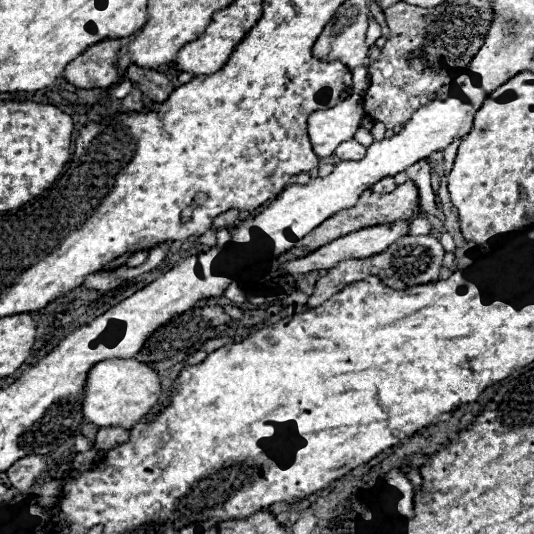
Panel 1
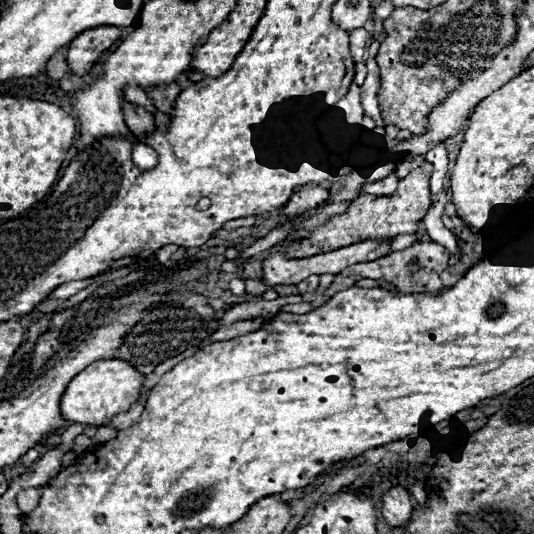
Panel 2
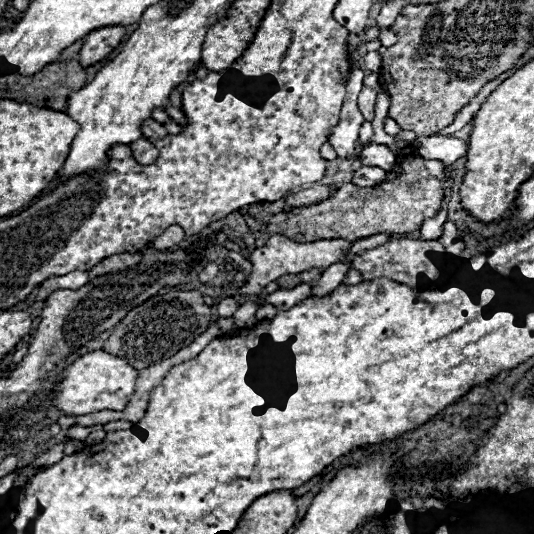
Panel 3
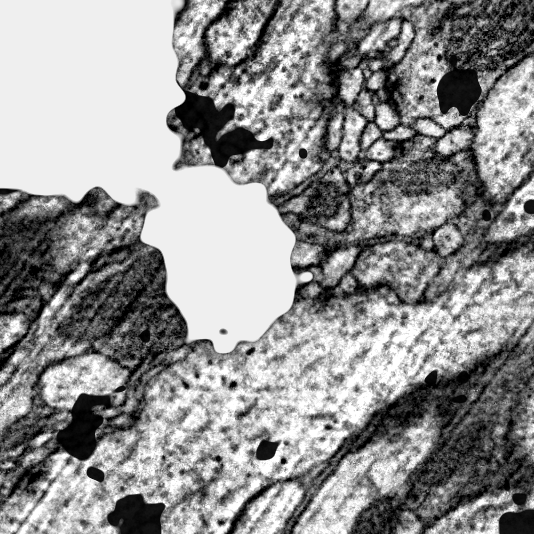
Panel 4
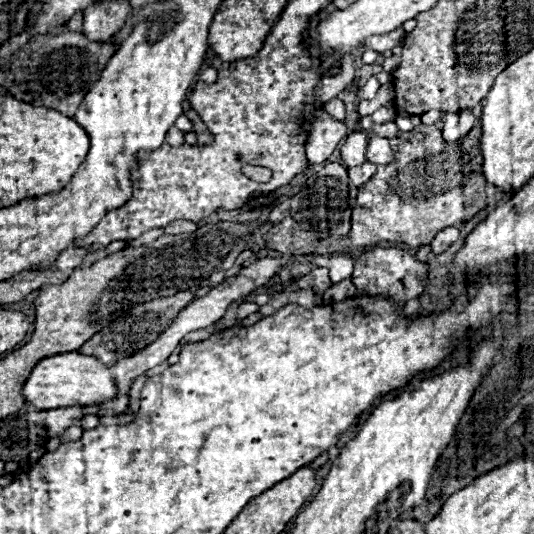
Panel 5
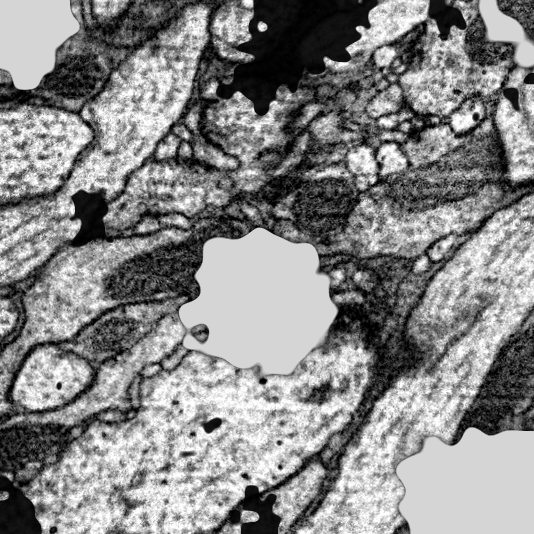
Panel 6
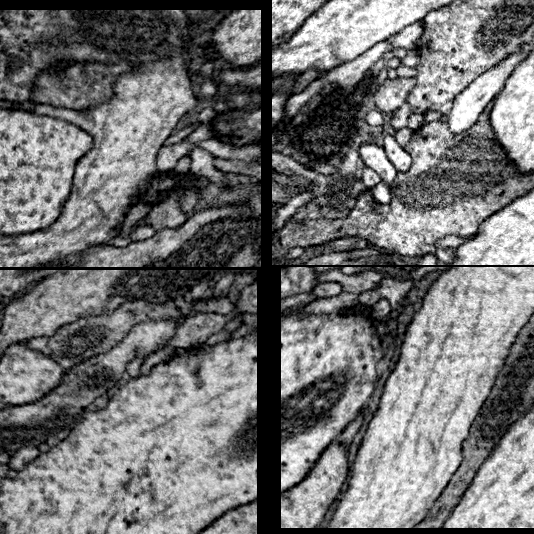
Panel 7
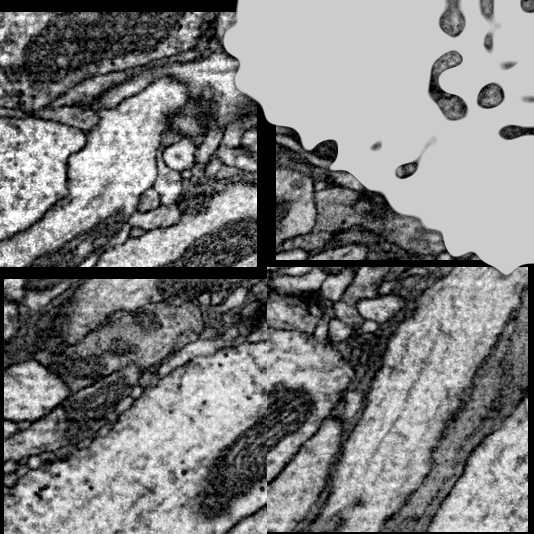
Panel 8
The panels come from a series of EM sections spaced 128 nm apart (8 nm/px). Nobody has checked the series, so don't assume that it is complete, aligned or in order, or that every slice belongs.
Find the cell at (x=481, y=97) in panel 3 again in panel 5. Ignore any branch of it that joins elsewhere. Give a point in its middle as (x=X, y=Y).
(x=406, y=122)

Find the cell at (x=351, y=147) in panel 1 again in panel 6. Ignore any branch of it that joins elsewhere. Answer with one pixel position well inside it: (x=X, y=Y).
(x=393, y=161)

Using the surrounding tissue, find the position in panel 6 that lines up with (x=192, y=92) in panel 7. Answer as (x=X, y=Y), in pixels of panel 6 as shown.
(x=194, y=83)

